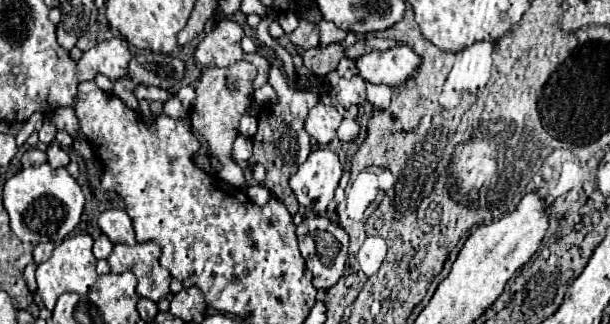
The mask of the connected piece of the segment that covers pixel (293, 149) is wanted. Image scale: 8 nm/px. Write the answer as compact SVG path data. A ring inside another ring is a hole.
M271 66L269 84L275 88L279 102L275 106L265 108L259 116L259 130L253 136L253 156L251 156L249 164L253 166L255 162L261 162L265 166L265 172L267 172L265 174L265 188L287 206L291 216L295 216L299 210L299 204L297 204L293 190L289 188L289 176L295 174L299 164L303 164L311 152L311 138L305 132L303 122L307 118L309 108L315 106L319 102L319 98L313 92L289 88L287 80L277 66Z

